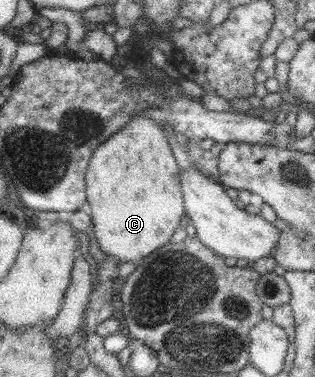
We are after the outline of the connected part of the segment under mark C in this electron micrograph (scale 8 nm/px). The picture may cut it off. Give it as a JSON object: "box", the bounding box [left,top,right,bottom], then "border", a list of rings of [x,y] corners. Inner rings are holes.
{"box":[85,116,185,264],"border":[[[136,116],[94,149],[85,173],[86,202],[90,205],[93,234],[100,250],[122,263],[139,264],[146,256],[170,243],[185,214],[181,192],[181,169],[173,156],[163,126],[150,118]]]}

